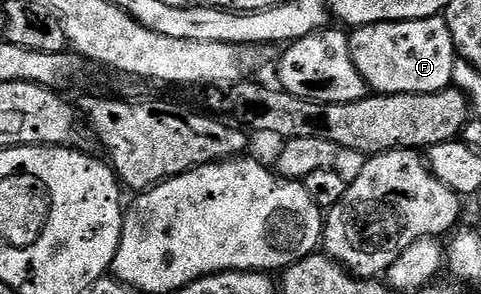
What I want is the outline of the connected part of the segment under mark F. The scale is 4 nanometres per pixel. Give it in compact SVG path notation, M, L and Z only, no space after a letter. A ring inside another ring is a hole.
M444 16L424 17L414 21L380 21L374 25L359 25L349 33L351 59L363 75L366 86L374 94L434 93L453 85L453 71L459 64L459 54L451 39Z

